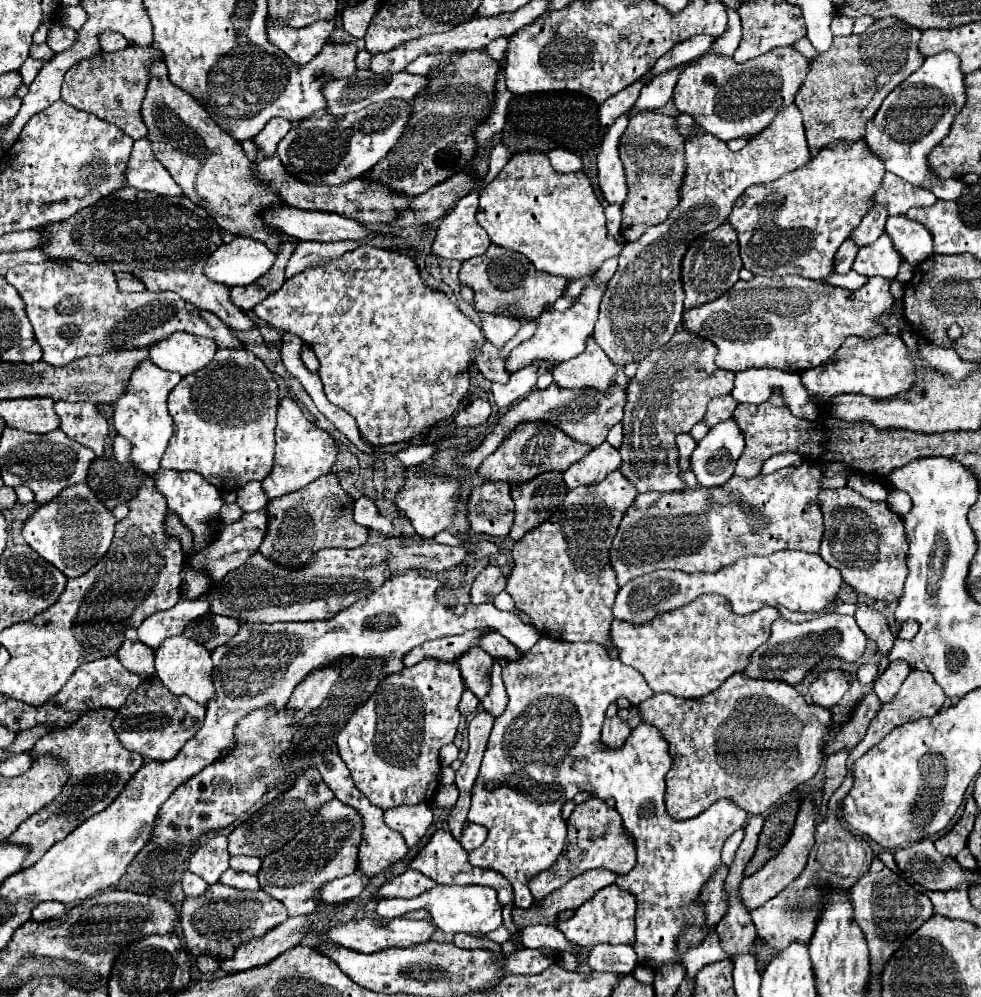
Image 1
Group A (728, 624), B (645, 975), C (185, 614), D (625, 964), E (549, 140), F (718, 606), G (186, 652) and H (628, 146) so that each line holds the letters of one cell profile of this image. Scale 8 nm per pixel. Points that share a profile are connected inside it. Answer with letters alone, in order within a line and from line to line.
A F
B
C
D
E
G
H

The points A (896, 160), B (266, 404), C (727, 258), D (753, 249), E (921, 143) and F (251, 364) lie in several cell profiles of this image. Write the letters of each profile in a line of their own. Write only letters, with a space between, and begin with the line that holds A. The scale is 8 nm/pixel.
A E
B F
C
D

